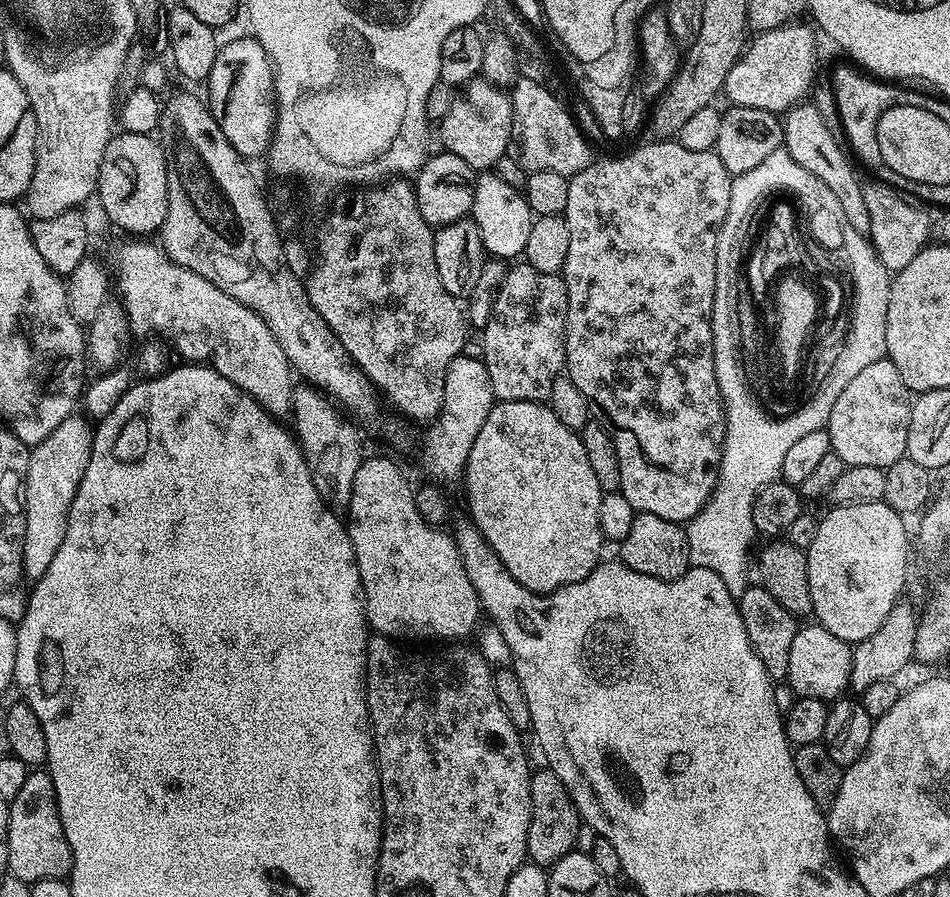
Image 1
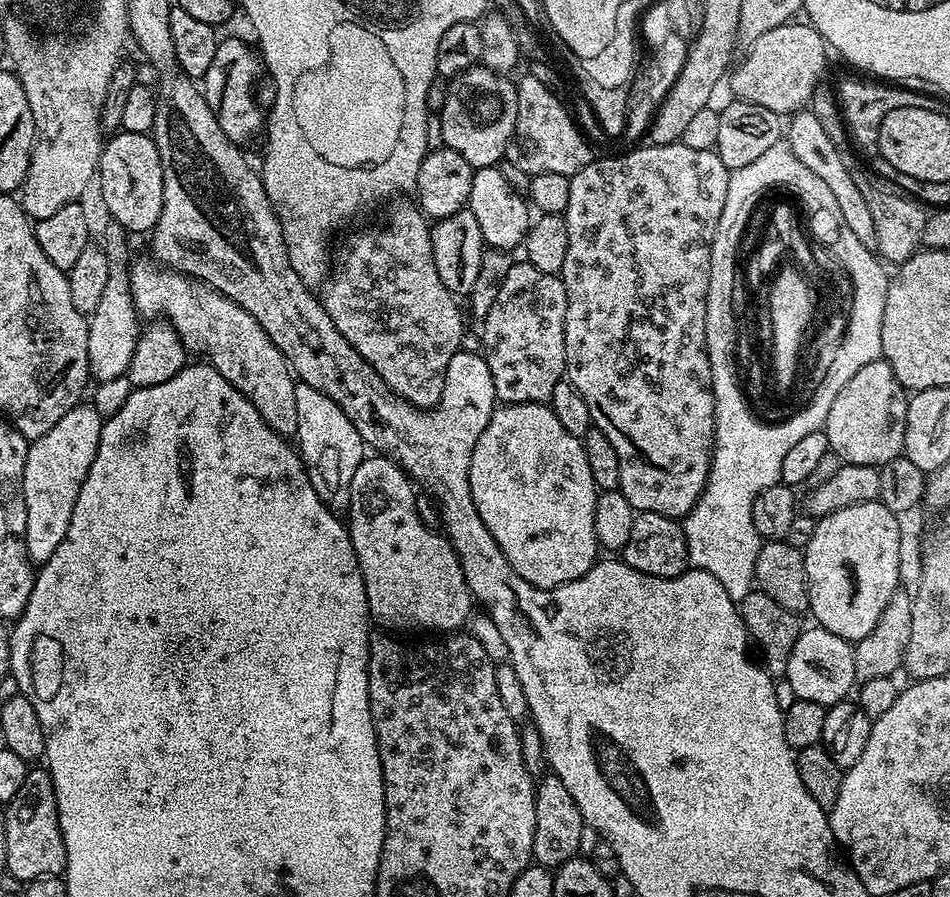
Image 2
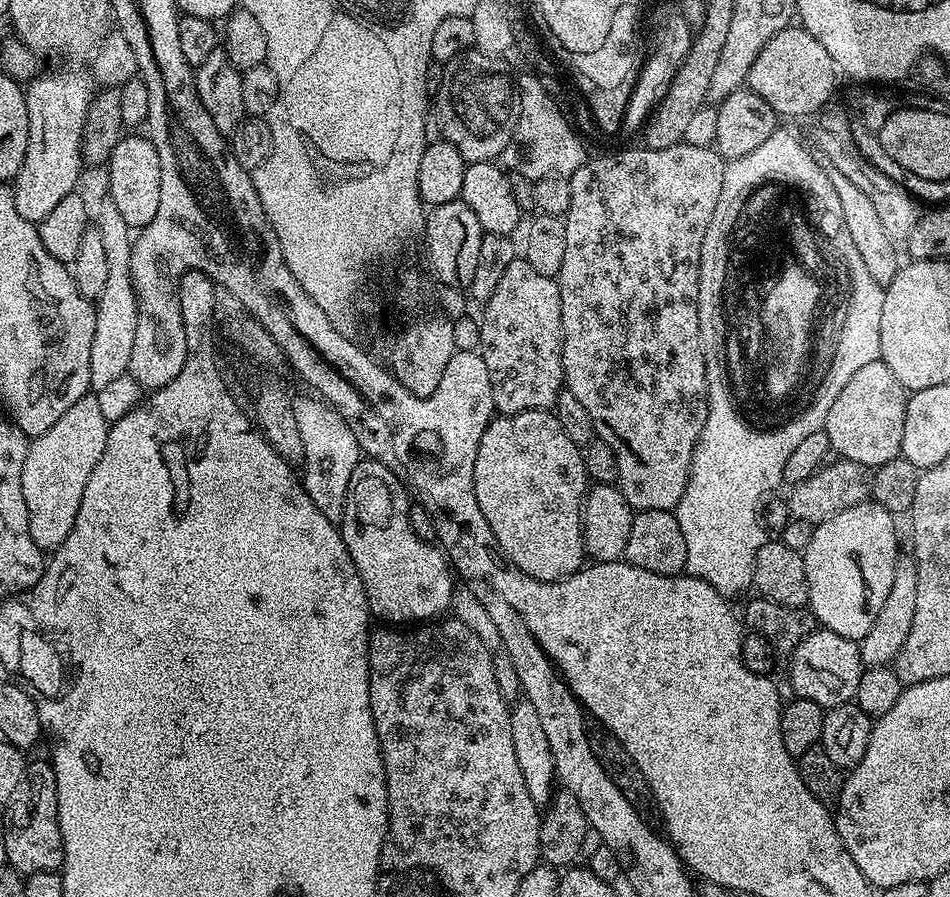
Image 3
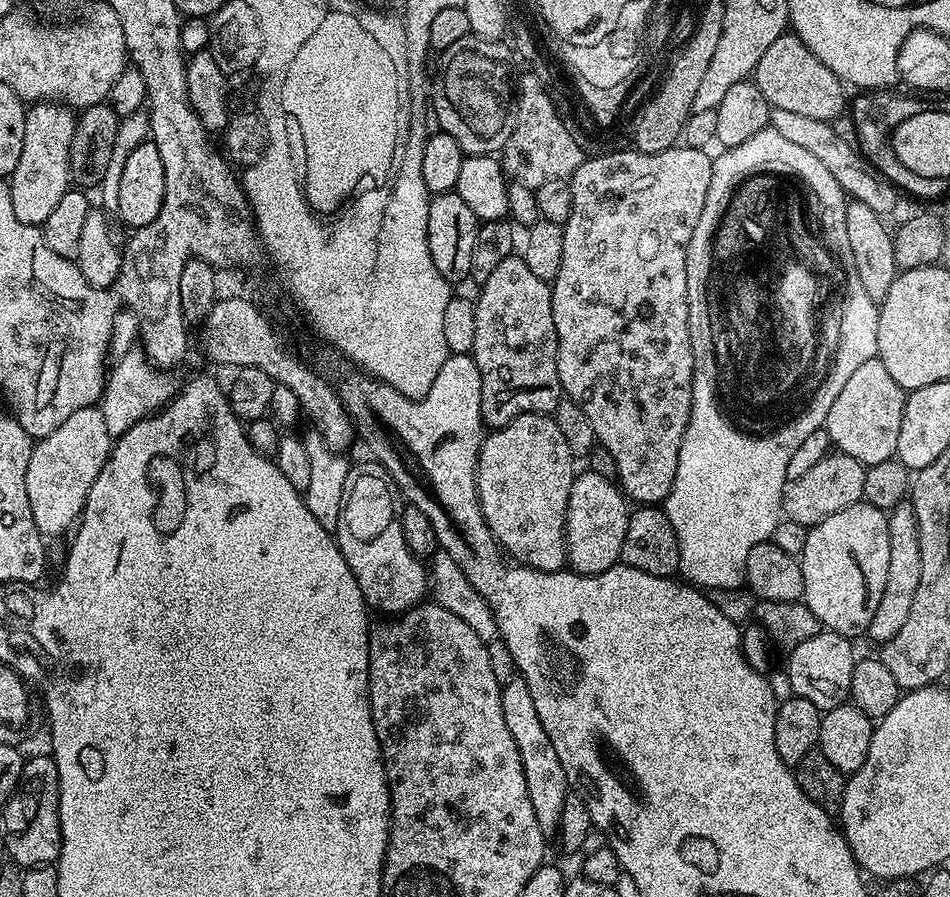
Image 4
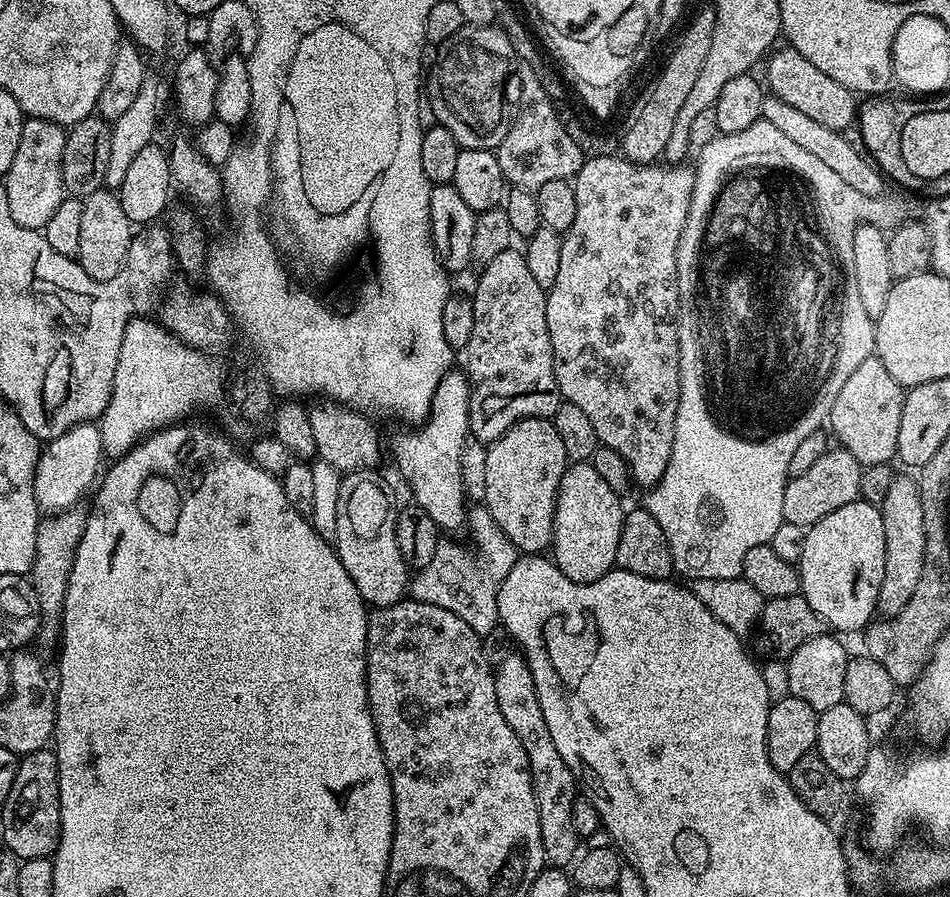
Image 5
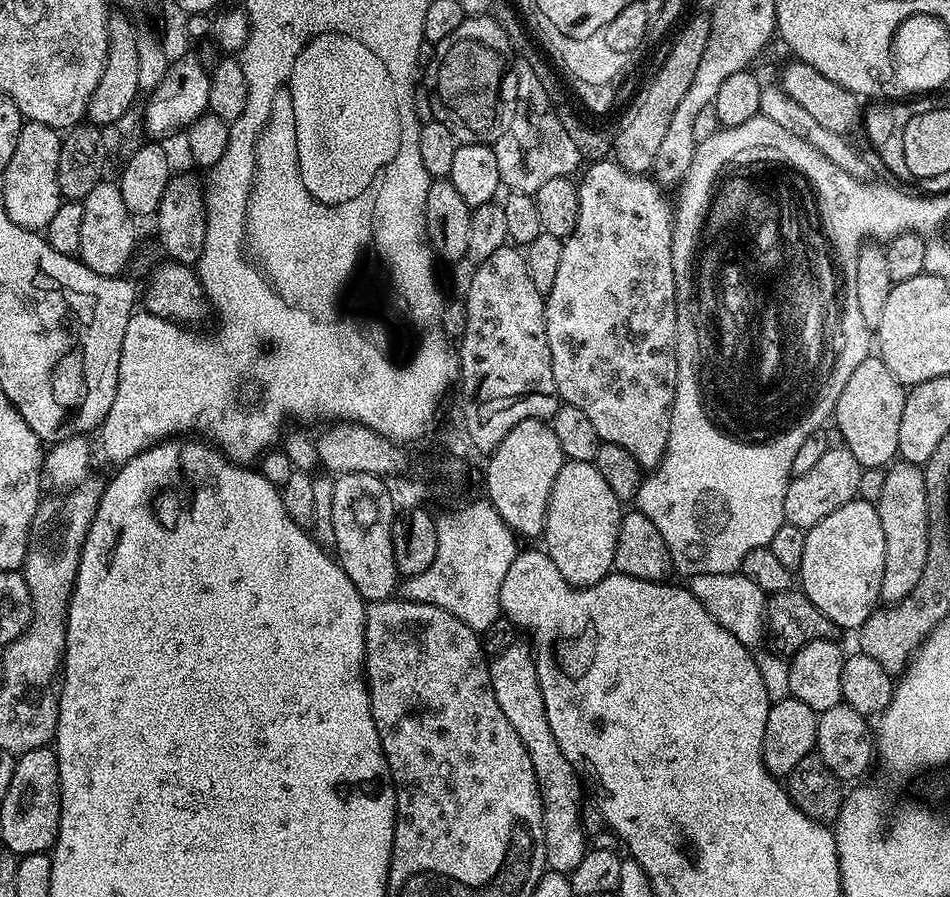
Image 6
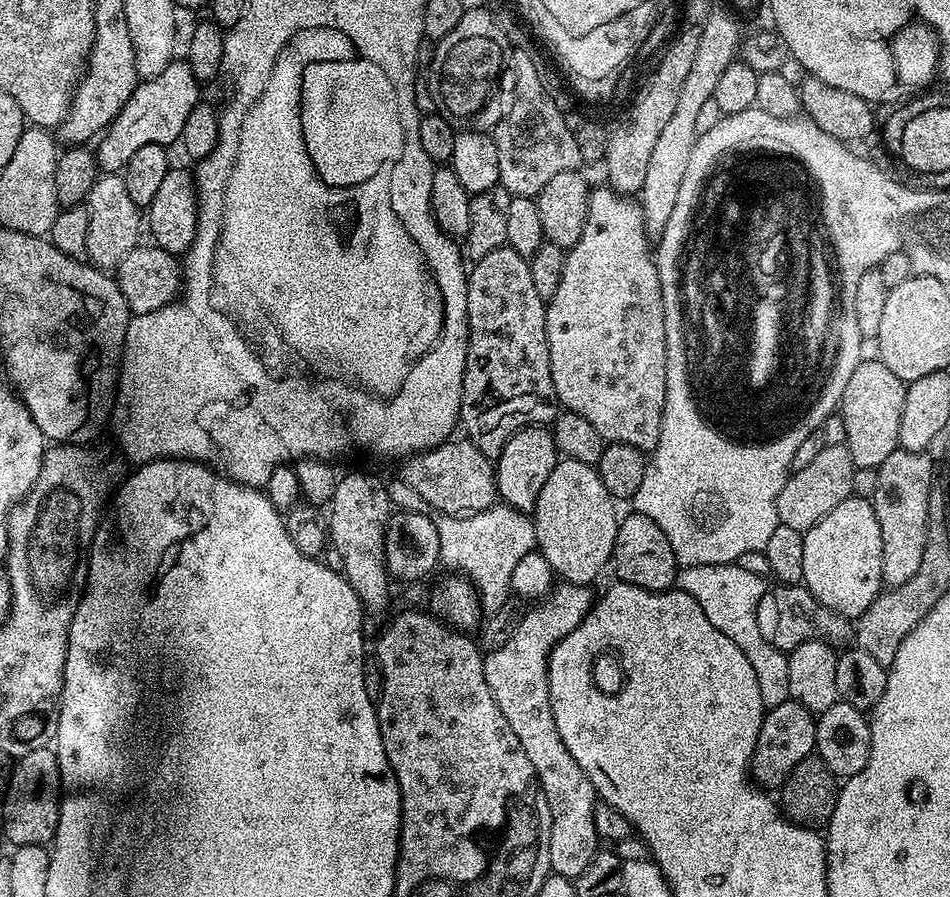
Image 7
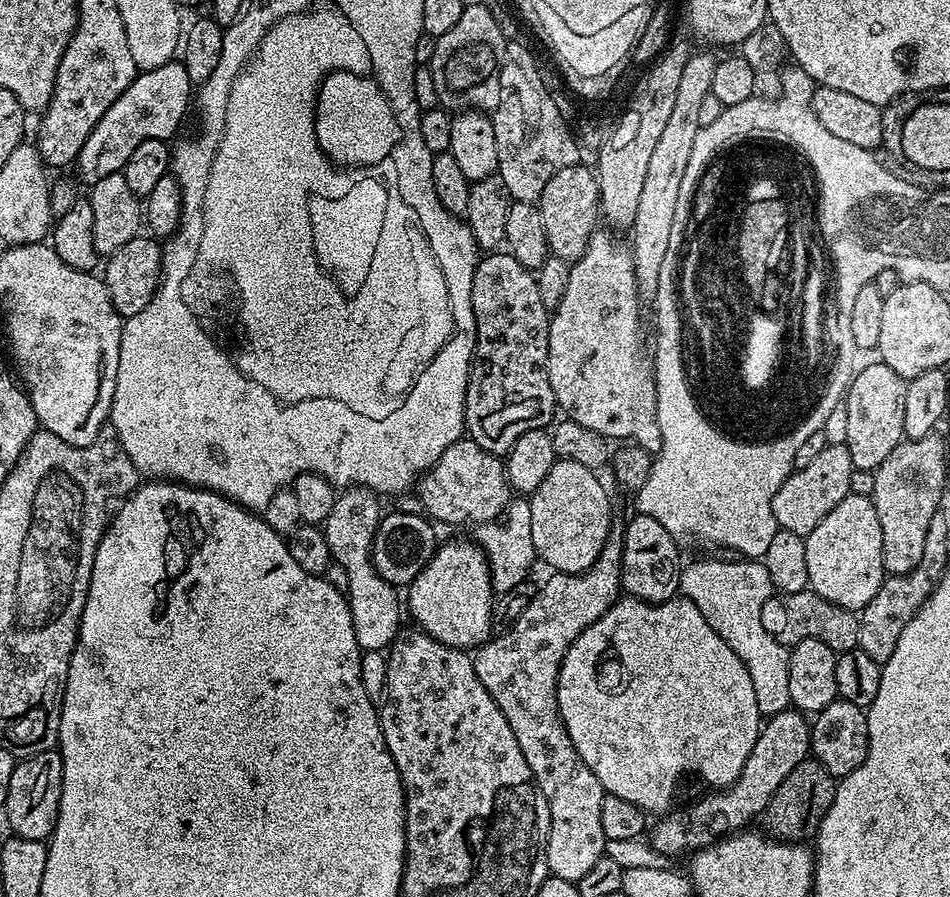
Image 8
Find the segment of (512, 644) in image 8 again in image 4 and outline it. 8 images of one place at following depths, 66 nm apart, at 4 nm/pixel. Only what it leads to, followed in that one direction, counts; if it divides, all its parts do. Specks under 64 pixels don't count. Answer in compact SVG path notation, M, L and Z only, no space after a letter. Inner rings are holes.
M519 678L505 683L500 690L502 698L502 718L506 718L506 727L514 737L514 746L518 746L518 754L522 758L522 770L526 774L526 790L530 790L530 806L534 806L534 818L538 818L538 826L546 838L559 833L562 806L570 795L570 785L566 778L566 770L562 770L562 762L558 762L558 753L554 751L554 742L550 742L550 734L542 727L538 719L538 709L534 706L534 697L530 695L530 686Z

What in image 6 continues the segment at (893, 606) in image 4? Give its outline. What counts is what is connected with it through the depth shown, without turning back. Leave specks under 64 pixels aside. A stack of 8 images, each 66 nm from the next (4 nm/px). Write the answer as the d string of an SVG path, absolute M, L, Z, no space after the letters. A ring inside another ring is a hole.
M896 462L885 471L886 483L882 486L882 498L878 498L876 509L882 522L882 534L886 538L886 562L882 574L881 601L885 605L897 604L914 586L918 586L918 578L922 578L922 570L926 570L926 550L928 549L928 499L926 498L926 482L924 470L918 464Z

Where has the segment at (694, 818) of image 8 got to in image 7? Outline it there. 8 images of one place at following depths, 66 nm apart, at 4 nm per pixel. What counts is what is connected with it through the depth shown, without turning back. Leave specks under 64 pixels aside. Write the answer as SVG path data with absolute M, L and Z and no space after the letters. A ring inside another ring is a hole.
M788 699L780 706L765 711L756 743L756 752L752 756L750 765L751 779L761 789L779 790L790 778L794 766L798 766L798 762L813 755L815 750L816 716L806 706L802 706L794 699Z

